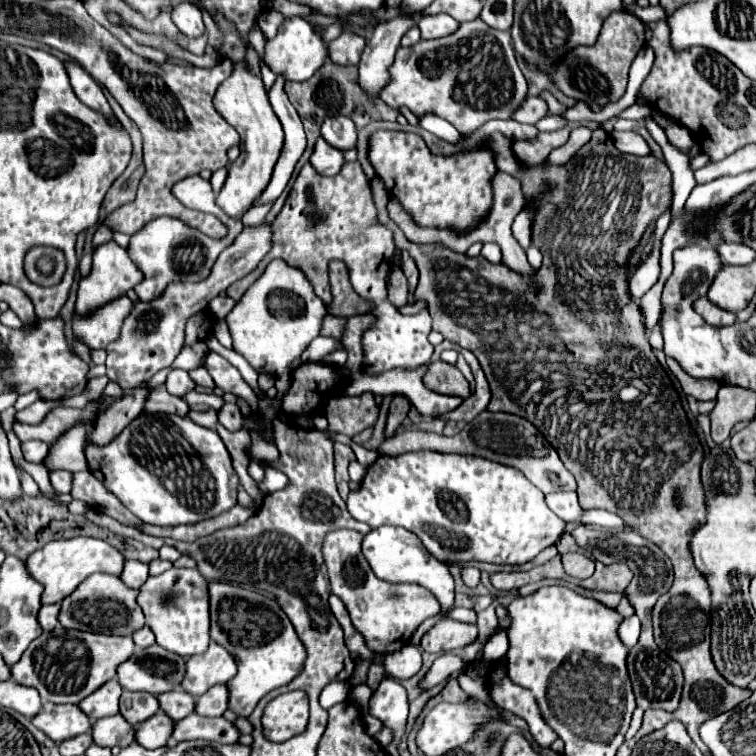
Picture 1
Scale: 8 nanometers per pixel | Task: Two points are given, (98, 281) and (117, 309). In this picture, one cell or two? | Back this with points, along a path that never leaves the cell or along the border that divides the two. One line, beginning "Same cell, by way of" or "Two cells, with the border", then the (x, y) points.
Two cells, with the border (74, 314), (81, 318), (88, 317), (96, 310), (106, 306), (107, 303), (112, 302), (112, 300), (126, 295)

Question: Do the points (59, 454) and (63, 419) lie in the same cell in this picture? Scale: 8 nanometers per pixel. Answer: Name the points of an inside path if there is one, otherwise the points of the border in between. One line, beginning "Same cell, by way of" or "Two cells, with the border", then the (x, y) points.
Two cells, with the border (51, 447), (58, 443), (58, 440), (77, 424), (86, 425), (90, 429)

